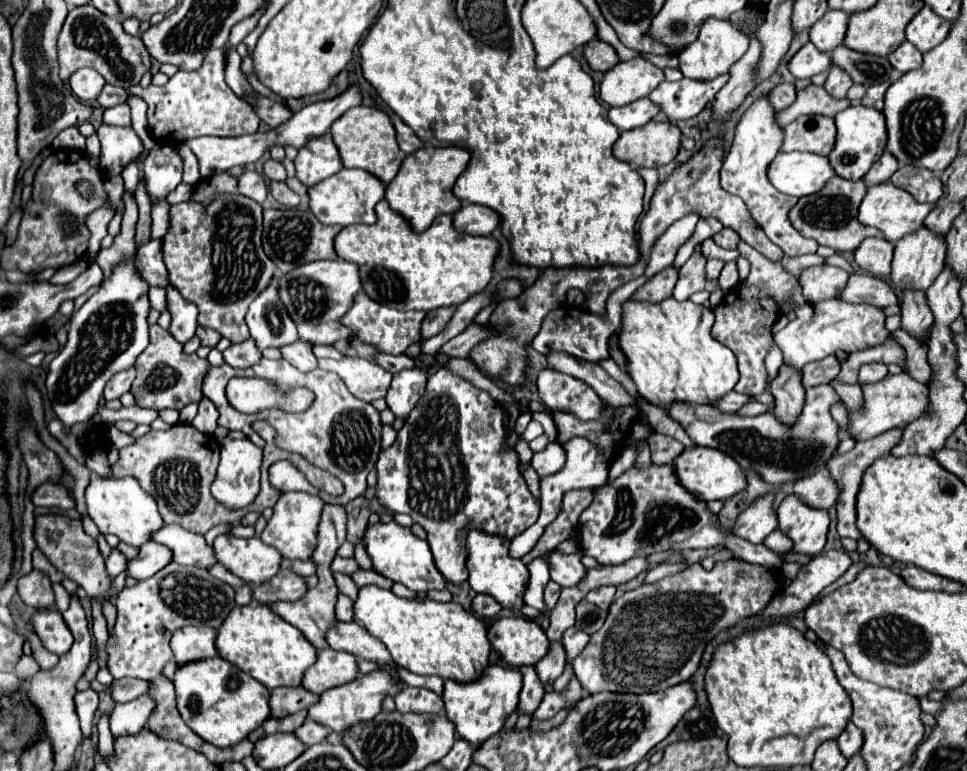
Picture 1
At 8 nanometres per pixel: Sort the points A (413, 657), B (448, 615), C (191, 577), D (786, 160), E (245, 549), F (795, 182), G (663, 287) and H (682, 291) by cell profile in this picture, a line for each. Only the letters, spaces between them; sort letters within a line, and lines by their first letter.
A B
C
D F
E
G
H

